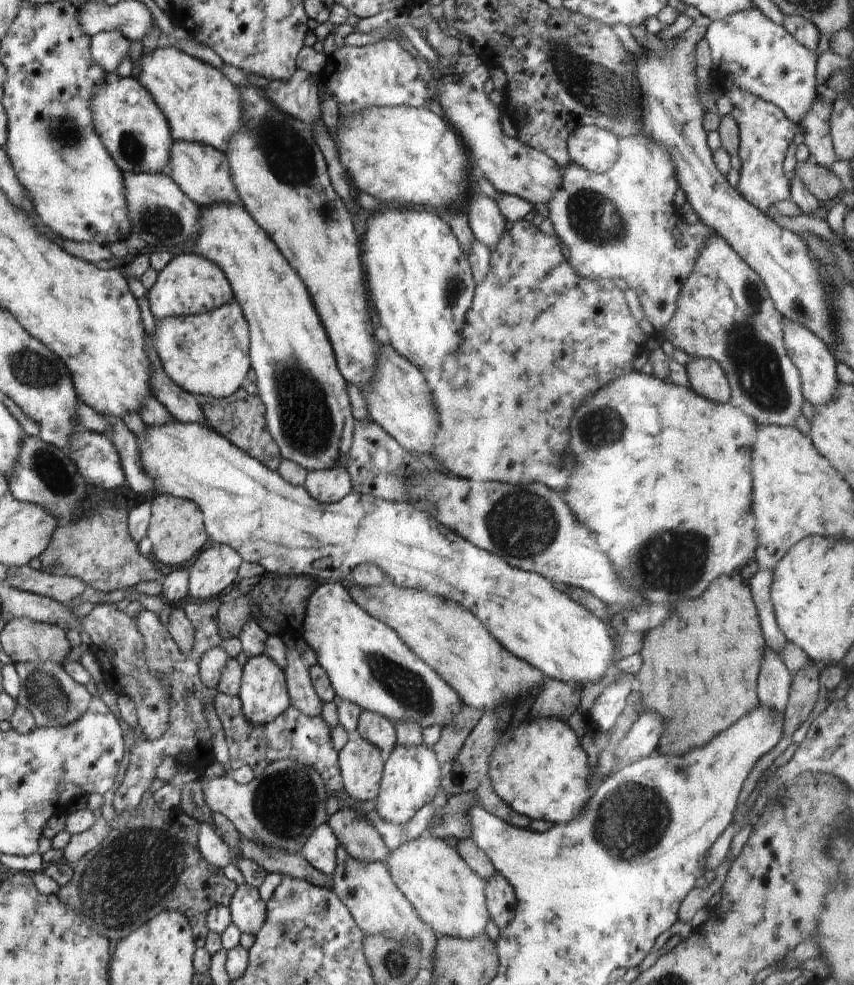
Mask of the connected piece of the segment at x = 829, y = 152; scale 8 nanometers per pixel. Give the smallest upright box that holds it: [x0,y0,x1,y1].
[801,93,837,167]

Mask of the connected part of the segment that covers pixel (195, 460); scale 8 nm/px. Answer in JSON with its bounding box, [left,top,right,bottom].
[135,418,617,686]

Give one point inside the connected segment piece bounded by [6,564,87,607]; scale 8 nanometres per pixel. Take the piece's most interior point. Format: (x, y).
(64, 588)

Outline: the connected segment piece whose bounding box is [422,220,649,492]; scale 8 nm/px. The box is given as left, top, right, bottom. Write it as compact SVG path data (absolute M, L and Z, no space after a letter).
M519 220L512 228L505 230L500 237L495 249L491 250L489 269L481 281L475 283L475 293L471 307L467 312L465 324L461 335L457 353L453 354L453 360L448 360L451 365L441 368L438 378L426 378L428 368L422 368L422 374L428 383L433 404L437 409L437 431L433 434L435 447L430 452L431 457L438 460L449 474L454 477L470 479L473 481L498 481L501 483L526 484L540 482L556 492L564 492L570 480L570 474L574 470L576 456L570 452L570 464L568 464L568 448L570 448L570 436L568 436L568 424L572 418L572 412L586 402L586 396L592 394L594 384L604 382L604 385L617 376L625 375L632 371L632 360L644 350L648 334L642 331L638 321L630 313L630 308L624 299L624 292L610 278L594 278L593 280L581 277L566 262L560 251L560 240L557 237L545 235L540 231L537 222Z

